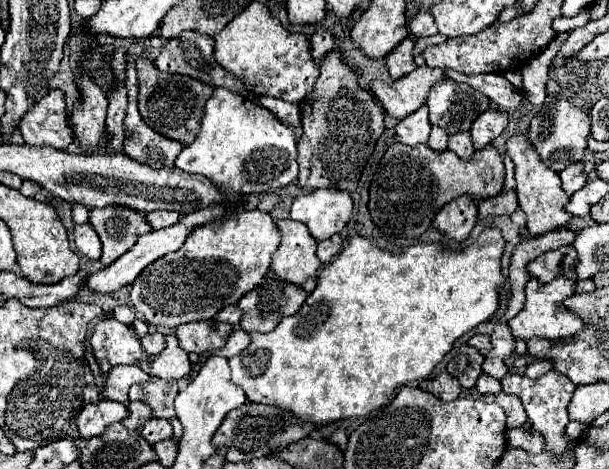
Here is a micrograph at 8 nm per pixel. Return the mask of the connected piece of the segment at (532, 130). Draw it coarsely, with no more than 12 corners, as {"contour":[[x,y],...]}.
{"contour":[[547,97],[529,143],[561,173],[583,159],[587,107]]}

